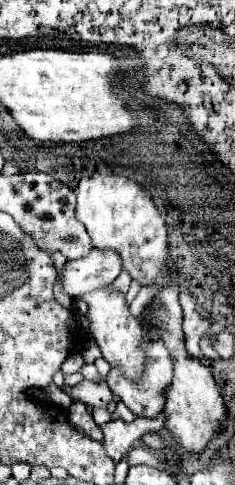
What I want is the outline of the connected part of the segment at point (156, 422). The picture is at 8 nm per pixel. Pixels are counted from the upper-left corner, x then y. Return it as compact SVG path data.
M161 412L154 418L137 417L134 422L126 424L122 420L112 420L102 426L104 430L104 448L108 456L118 464L126 454L128 448L140 440L146 432L159 431L164 427L165 416Z

